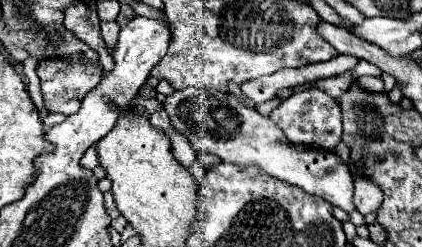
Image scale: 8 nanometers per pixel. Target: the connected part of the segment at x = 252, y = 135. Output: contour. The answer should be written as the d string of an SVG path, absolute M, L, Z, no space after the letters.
M212 88L174 90L164 100L164 110L172 126L182 132L198 154L216 154L224 162L238 166L258 164L266 174L290 182L308 194L316 194L346 212L356 206L352 202L352 174L346 162L332 152L298 152L288 146L286 136L272 120L260 116L254 108L242 106L234 96Z

